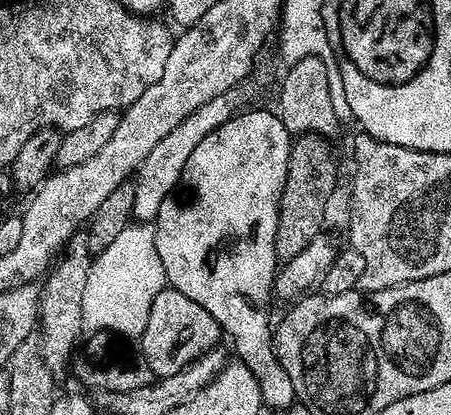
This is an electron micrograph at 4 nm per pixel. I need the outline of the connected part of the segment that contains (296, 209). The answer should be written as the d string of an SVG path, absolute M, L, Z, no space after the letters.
M307 132L305 136L295 137L290 146L290 158L286 162L286 186L282 186L282 198L280 199L280 205L278 206L278 230L274 234L274 250L276 251L277 261L283 262L297 257L298 254L302 254L302 250L306 250L306 246L310 246L310 242L314 242L314 238L321 235L322 229L320 228L324 224L324 215L328 212L328 203L332 200L332 191L336 188L336 156L332 153L332 148L327 139L323 136L315 136Z

